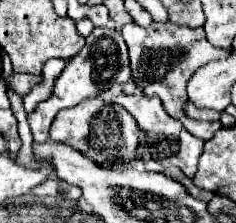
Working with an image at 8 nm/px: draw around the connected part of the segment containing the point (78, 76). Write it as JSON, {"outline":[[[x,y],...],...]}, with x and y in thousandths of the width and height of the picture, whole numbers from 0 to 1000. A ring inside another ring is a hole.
{"outline":[[[398,121],[398,139],[364,166],[356,220],[280,283],[263,336],[229,381],[229,417],[212,426],[212,444],[178,453],[144,489],[144,507],[119,516],[144,632],[186,641],[203,623],[212,552],[246,516],[246,498],[280,480],[314,480],[364,435],[407,435],[424,408],[458,399],[475,372],[534,372],[542,354],[551,354],[551,265],[542,265],[542,211],[517,175],[517,148],[458,121]]]}

